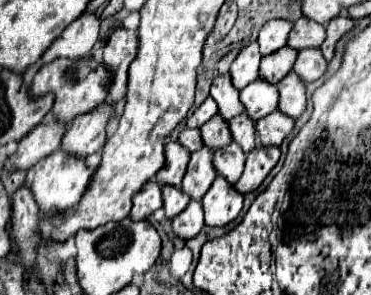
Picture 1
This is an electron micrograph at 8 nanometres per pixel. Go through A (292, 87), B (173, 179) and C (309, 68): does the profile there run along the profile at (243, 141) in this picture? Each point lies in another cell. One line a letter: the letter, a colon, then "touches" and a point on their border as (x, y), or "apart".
A: apart
B: apart
C: apart

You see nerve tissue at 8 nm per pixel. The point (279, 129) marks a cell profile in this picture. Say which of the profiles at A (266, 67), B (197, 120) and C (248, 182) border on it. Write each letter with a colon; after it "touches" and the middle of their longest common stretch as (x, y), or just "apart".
A: apart
B: apart
C: touches (268, 147)

